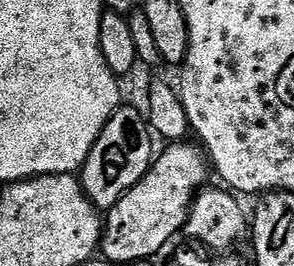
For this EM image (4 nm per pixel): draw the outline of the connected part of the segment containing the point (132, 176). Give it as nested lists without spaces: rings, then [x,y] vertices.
[[[123,105],[113,113],[113,117],[109,117],[81,172],[85,193],[100,212],[110,211],[113,205],[117,205],[117,201],[121,201],[121,197],[125,197],[125,193],[129,193],[129,189],[133,189],[143,180],[157,155],[154,141],[156,142],[148,116],[142,115],[136,109]]]

